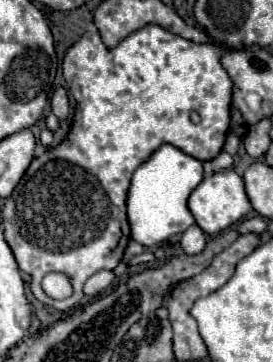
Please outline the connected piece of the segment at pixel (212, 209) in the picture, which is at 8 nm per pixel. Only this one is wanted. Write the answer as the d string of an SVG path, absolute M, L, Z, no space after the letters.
M225 170L225 172L217 172L209 178L205 178L189 196L189 210L195 216L197 226L207 232L207 234L217 234L225 228L229 228L231 224L243 220L249 212L251 212L251 202L245 194L243 188L243 178L235 172L235 170Z

